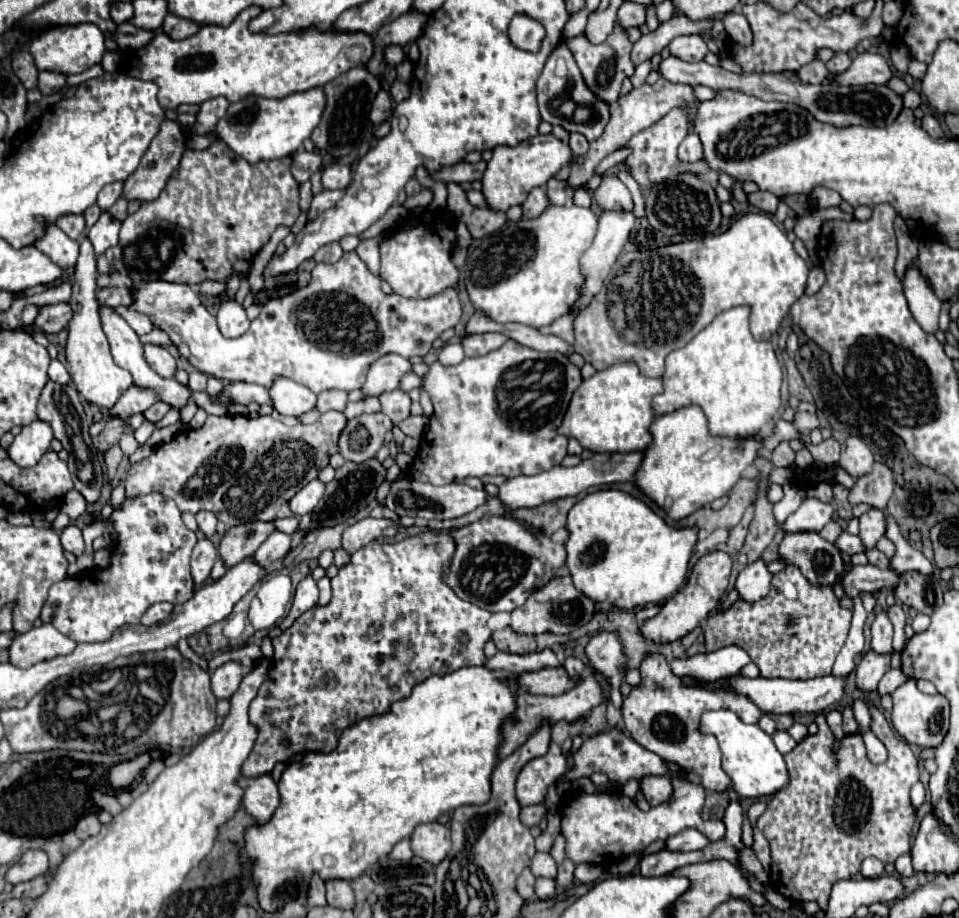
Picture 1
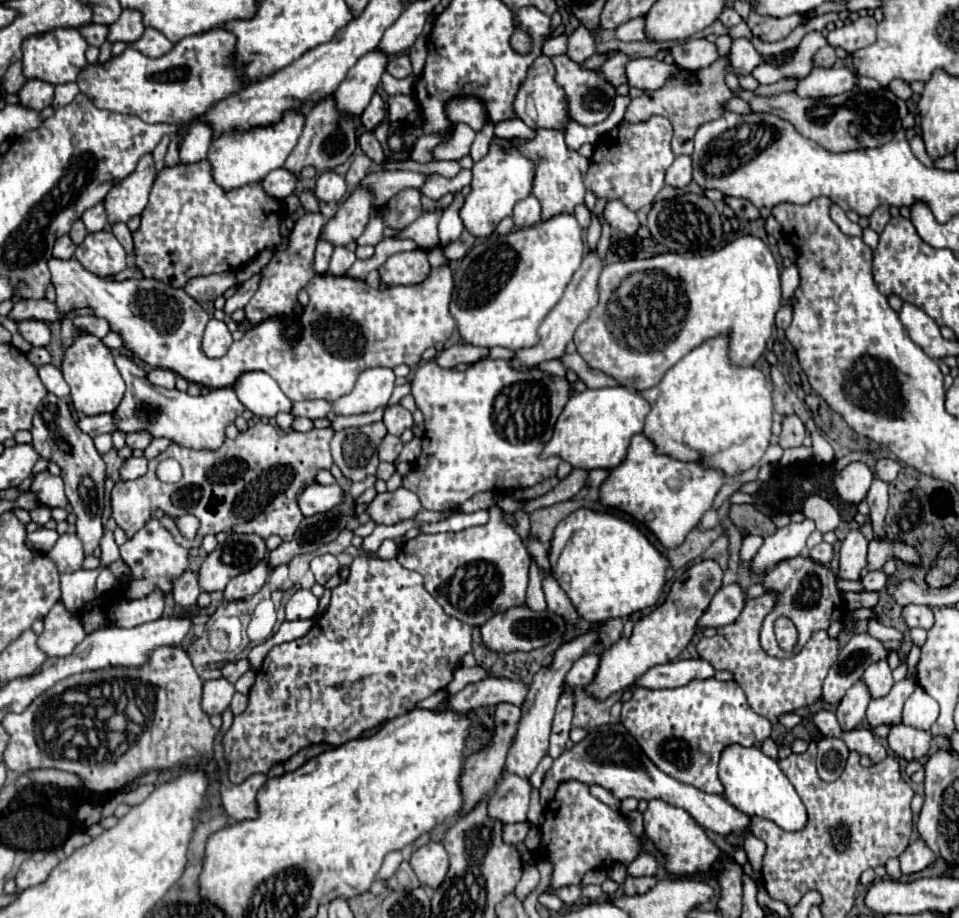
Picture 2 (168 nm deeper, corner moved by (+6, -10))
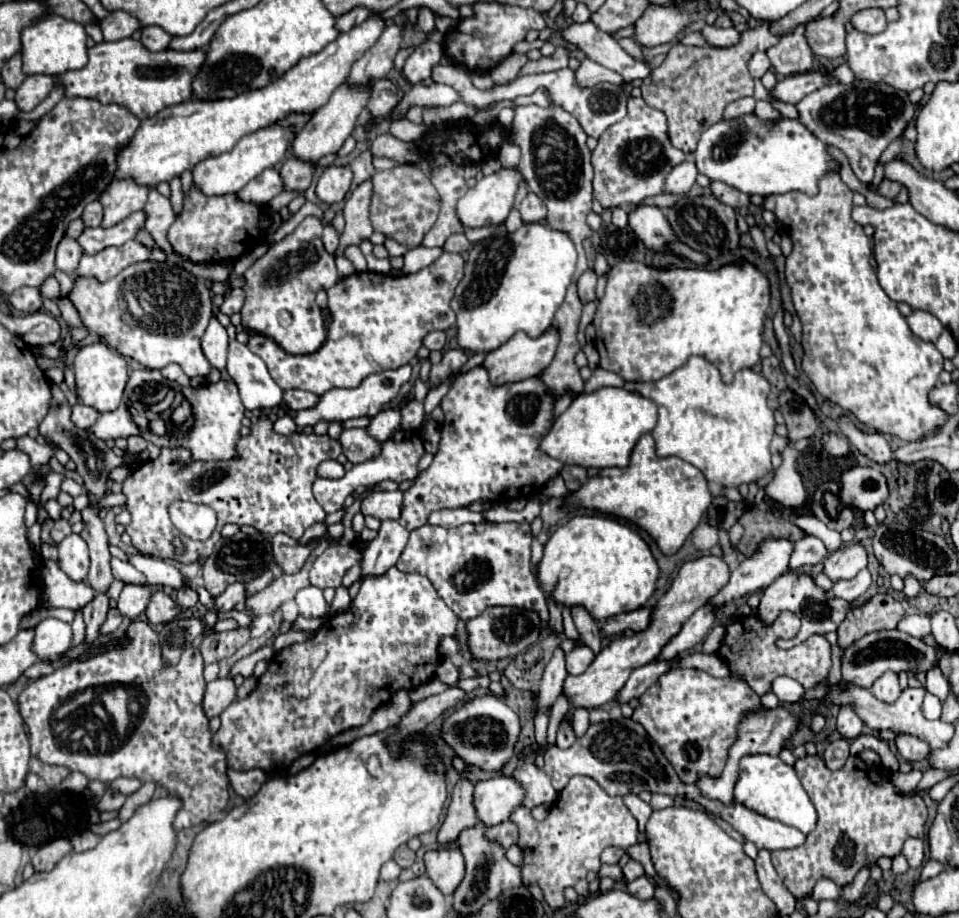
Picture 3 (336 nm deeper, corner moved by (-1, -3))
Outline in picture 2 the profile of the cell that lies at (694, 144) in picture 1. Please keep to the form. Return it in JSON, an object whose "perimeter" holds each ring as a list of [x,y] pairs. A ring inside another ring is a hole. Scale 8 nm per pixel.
{"perimeter":[[[680,155],[666,171],[666,185],[680,189],[686,187],[690,181],[692,181],[692,159],[688,155]]]}

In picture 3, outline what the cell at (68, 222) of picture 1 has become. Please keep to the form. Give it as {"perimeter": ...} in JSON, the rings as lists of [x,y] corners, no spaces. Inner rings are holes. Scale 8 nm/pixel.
{"perimeter":[[[65,236],[57,248],[57,260],[55,260],[55,266],[59,270],[63,270],[65,274],[69,276],[75,276],[75,270],[77,270],[77,264],[81,260],[81,254],[83,254],[83,248],[81,244],[75,240],[75,238],[69,238]]]}

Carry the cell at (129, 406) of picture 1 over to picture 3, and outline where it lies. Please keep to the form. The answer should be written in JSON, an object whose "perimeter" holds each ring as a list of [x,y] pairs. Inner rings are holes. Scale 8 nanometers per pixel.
{"perimeter":[[[75,404],[73,406],[73,416],[71,420],[79,426],[79,428],[85,428],[89,430],[99,418],[99,412],[95,408],[89,408],[89,406],[83,406],[83,404]]]}

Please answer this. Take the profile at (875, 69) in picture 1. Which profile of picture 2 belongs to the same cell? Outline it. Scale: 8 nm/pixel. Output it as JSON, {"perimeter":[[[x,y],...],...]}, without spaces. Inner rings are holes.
{"perimeter":[[[814,65],[810,75],[798,79],[794,93],[798,97],[832,97],[852,89],[856,83],[856,73],[846,67],[818,67]]]}

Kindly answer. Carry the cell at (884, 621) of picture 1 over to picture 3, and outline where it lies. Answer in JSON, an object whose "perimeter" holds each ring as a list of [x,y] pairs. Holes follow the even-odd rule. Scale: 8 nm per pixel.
{"perimeter":[[[885,672],[871,686],[871,694],[883,702],[897,700],[899,692],[901,692],[901,686],[899,686],[899,678],[895,672]]]}

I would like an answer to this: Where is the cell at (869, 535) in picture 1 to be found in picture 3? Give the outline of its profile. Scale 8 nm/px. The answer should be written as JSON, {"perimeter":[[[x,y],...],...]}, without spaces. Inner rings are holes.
{"perimeter":[[[853,542],[849,546],[843,546],[835,552],[831,552],[825,558],[825,568],[823,572],[831,580],[849,580],[855,578],[859,570],[867,568],[867,552],[861,542]]]}

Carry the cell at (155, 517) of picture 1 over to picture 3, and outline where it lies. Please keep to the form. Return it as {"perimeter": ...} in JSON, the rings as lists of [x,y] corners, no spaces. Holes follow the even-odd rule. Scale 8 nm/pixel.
{"perimeter":[[[45,618],[35,626],[35,640],[33,650],[43,660],[45,656],[59,656],[69,648],[73,642],[71,624],[57,620],[57,618]]]}

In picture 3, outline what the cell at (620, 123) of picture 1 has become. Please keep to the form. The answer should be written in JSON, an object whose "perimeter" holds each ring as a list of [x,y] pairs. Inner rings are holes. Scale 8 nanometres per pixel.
{"perimeter":[[[759,20],[757,26],[741,32],[735,46],[729,48],[697,48],[675,44],[661,66],[643,80],[643,100],[647,106],[663,110],[673,122],[673,146],[687,156],[693,154],[697,140],[709,124],[723,120],[725,108],[739,98],[753,96],[753,78],[747,70],[747,60],[757,50],[767,50],[781,40],[781,34],[771,32],[769,20]]]}

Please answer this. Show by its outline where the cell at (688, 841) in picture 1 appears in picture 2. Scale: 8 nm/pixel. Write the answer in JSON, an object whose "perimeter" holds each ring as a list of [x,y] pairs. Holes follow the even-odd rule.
{"perimeter":[[[642,853],[638,855],[638,859],[634,859],[634,863],[628,865],[628,875],[630,877],[642,877],[642,875],[654,875],[658,869],[656,857],[650,853]]]}

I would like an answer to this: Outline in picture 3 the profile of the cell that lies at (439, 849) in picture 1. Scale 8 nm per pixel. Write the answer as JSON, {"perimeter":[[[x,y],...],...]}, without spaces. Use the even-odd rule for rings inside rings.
{"perimeter":[[[441,848],[425,852],[425,868],[427,876],[447,896],[453,894],[453,890],[461,882],[461,876],[465,874],[463,856],[457,848]]]}

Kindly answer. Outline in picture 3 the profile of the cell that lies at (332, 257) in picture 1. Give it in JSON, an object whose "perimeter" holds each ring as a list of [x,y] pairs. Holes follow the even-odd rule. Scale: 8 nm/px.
{"perimeter":[[[333,224],[323,226],[323,244],[329,254],[335,254],[335,250],[339,246],[339,232],[333,228]]]}

